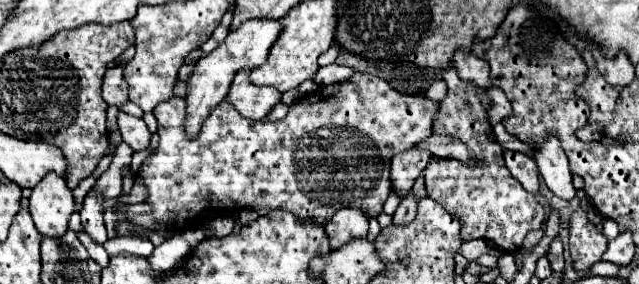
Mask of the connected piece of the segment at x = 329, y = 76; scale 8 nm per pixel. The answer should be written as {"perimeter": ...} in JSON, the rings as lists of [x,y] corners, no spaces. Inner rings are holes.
{"perimeter":[[[331,64],[331,66],[325,66],[325,68],[319,68],[311,80],[315,84],[323,84],[323,86],[329,86],[329,84],[335,84],[335,82],[343,82],[343,80],[349,80],[351,76],[355,74],[353,68],[347,68],[347,66],[337,66],[337,64]]]}

